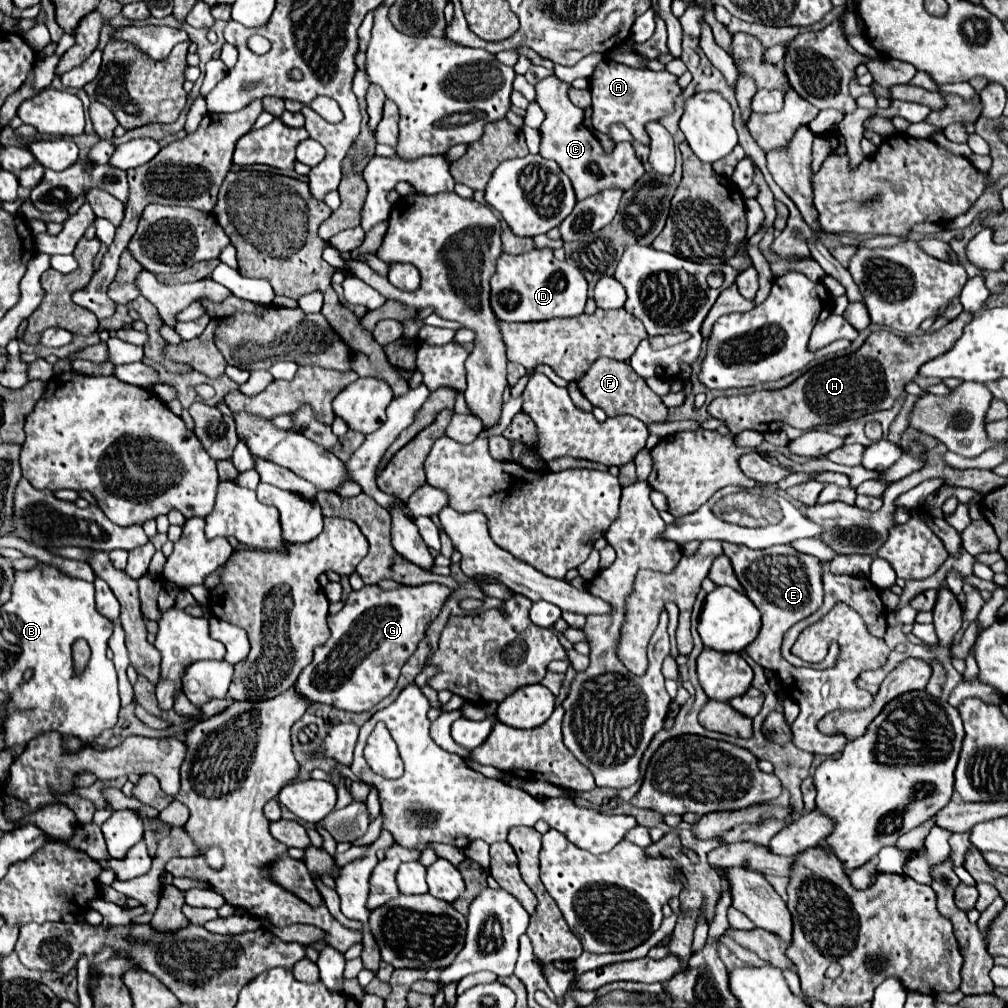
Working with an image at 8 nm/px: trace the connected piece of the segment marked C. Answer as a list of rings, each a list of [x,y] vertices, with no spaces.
[[[549,76],[545,80],[539,80],[535,84],[537,88],[537,104],[545,112],[545,120],[541,124],[541,150],[539,154],[543,158],[555,160],[561,170],[569,176],[577,200],[583,200],[587,196],[593,196],[597,192],[603,192],[605,188],[621,188],[629,190],[641,176],[643,176],[643,164],[635,156],[635,150],[631,142],[621,142],[615,146],[611,154],[605,154],[599,140],[583,126],[583,110],[573,106],[567,98],[569,84],[557,80],[555,76]]]

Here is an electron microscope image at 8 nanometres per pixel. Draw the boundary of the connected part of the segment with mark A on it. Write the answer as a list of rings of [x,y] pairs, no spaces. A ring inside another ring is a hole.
[[[601,60],[589,78],[591,94],[593,94],[593,128],[599,132],[609,132],[611,124],[623,122],[629,132],[641,144],[647,144],[645,124],[651,120],[659,120],[665,114],[673,112],[673,102],[681,94],[677,86],[677,76],[661,70],[641,70],[629,68],[625,64],[617,64],[613,60]]]

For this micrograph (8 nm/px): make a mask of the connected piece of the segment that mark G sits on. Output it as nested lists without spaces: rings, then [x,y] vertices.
[[[365,586],[357,592],[351,592],[347,596],[347,604],[341,612],[331,614],[327,618],[331,636],[325,644],[317,646],[313,652],[313,660],[309,666],[303,668],[295,688],[297,694],[309,700],[311,704],[329,704],[345,712],[365,712],[371,710],[377,702],[387,698],[399,678],[401,666],[407,662],[407,658],[417,650],[417,644],[423,640],[429,624],[439,616],[443,604],[451,596],[451,588],[445,586],[399,586],[395,590],[381,590],[379,586]]]

